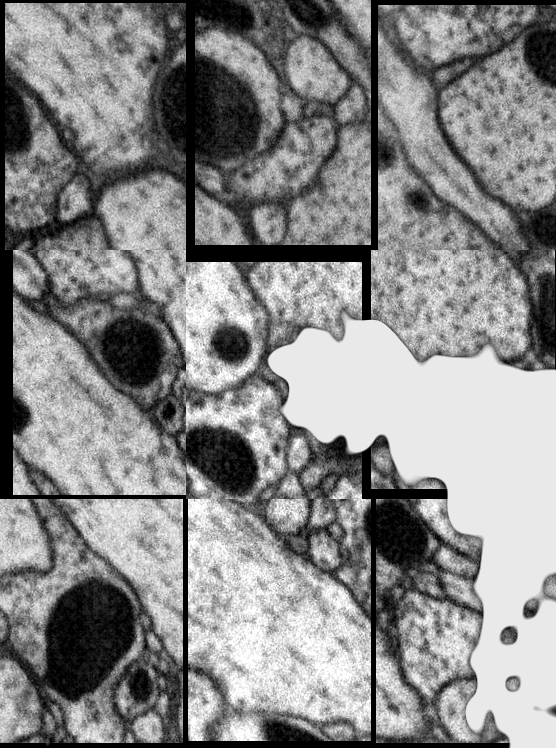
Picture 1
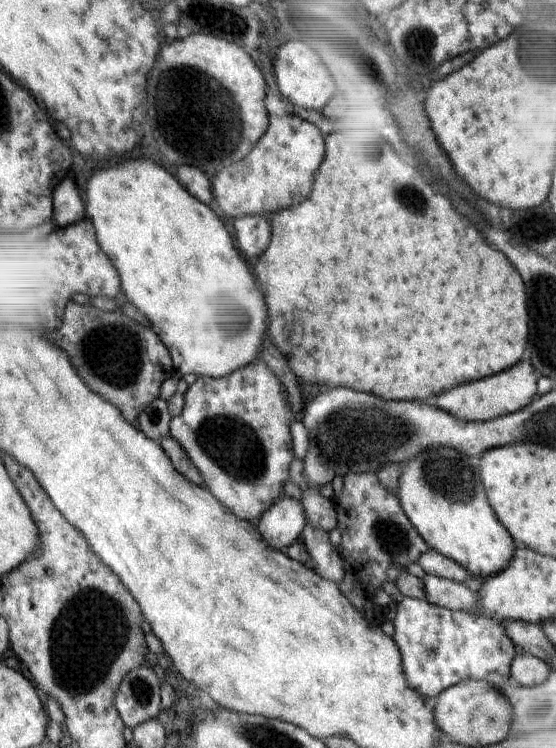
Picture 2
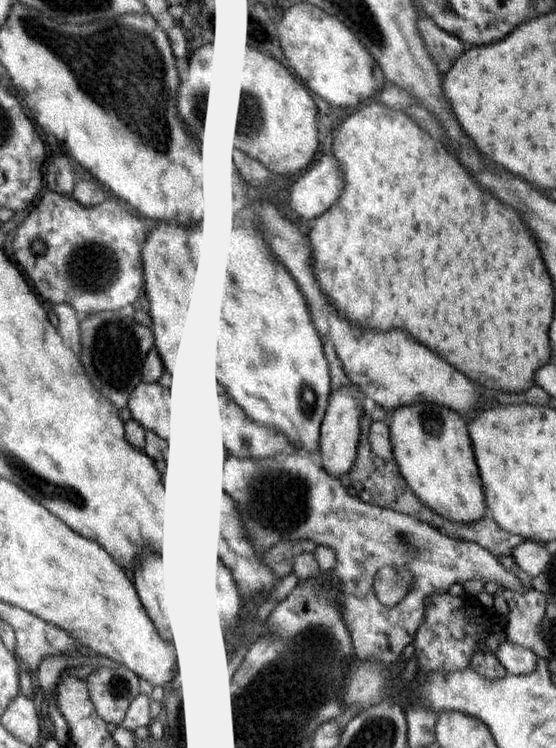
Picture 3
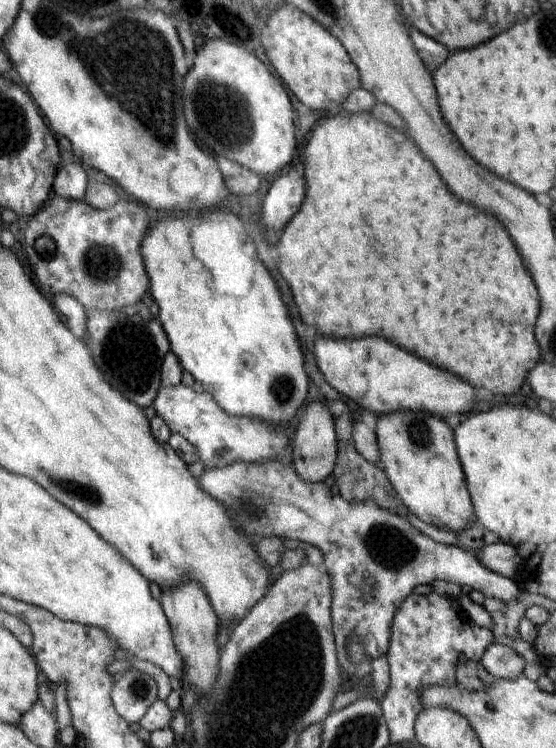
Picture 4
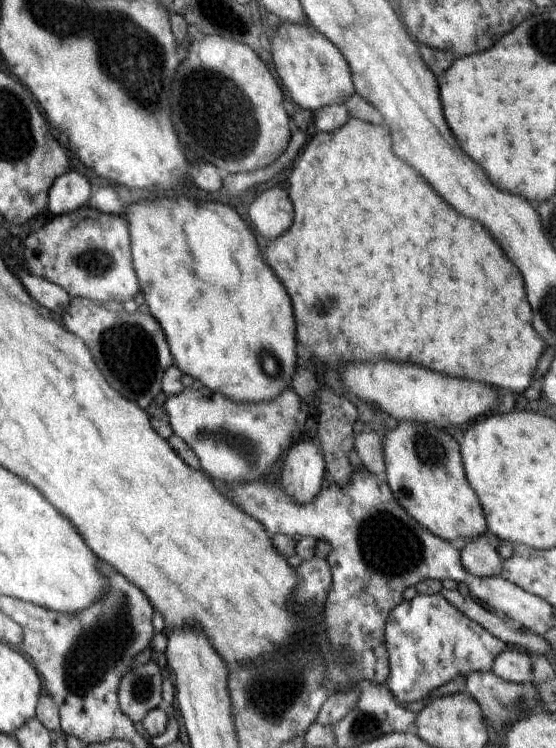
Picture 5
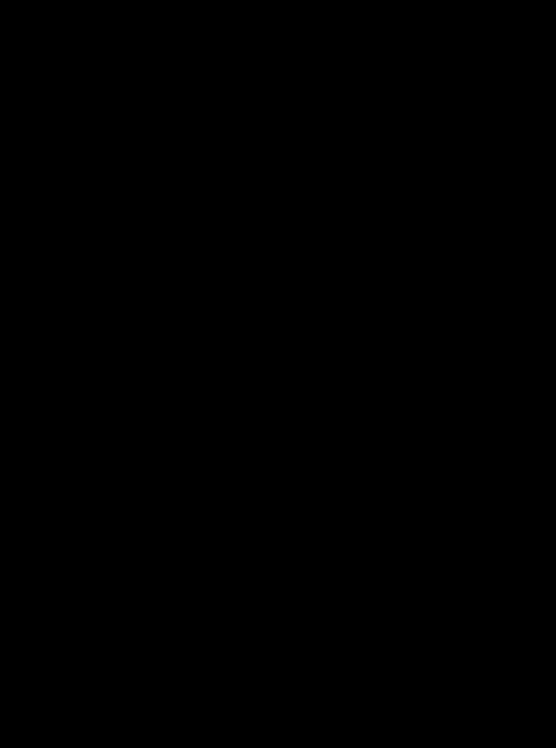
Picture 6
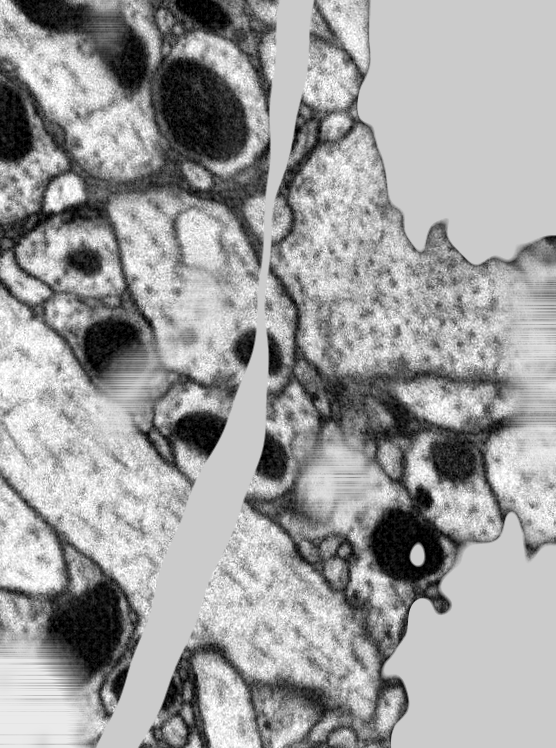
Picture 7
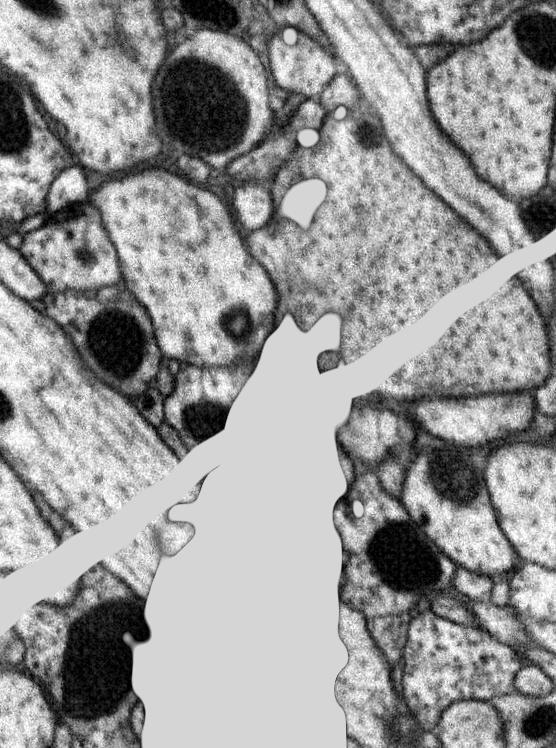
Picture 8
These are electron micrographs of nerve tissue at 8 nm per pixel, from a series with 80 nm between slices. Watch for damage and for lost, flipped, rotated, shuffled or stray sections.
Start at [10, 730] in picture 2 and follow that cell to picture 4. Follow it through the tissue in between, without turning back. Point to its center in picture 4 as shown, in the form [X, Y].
[1, 678]

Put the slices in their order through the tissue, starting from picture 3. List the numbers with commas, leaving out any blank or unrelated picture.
3, 4, 5, 7, 8, 1, 2

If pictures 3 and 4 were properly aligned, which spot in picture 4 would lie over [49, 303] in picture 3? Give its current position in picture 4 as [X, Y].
[59, 303]

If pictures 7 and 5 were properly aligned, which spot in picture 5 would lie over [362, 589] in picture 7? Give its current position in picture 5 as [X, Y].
[346, 585]

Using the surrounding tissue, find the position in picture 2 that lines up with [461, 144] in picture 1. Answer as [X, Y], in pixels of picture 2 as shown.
[455, 140]

